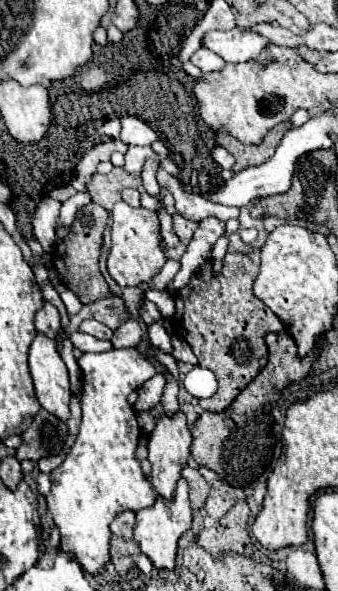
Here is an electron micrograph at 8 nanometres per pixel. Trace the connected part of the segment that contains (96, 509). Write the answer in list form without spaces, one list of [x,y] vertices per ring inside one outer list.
[[[136,348],[82,354],[78,366],[82,368],[82,424],[66,460],[50,472],[52,490],[46,502],[54,514],[54,526],[60,532],[60,548],[68,550],[86,572],[98,574],[110,560],[108,542],[114,516],[122,510],[138,512],[152,506],[156,498],[134,456],[140,428],[136,424],[136,412],[126,400],[130,392],[136,392],[156,374],[156,368],[140,358]]]

